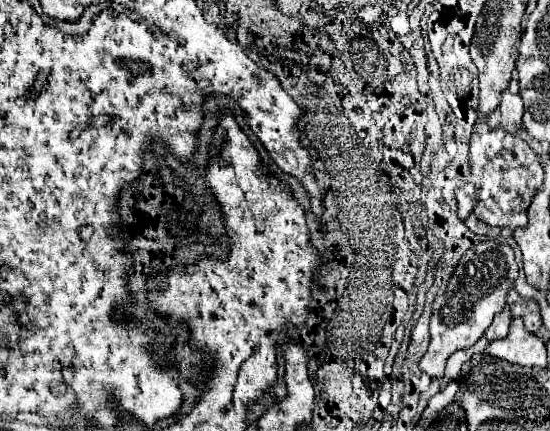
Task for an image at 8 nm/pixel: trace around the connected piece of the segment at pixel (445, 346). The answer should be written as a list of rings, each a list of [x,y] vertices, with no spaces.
[[[485,239],[477,243],[473,249],[461,257],[447,293],[441,299],[433,301],[433,317],[431,317],[431,343],[427,353],[421,357],[419,367],[431,377],[443,377],[445,361],[459,349],[467,349],[475,345],[479,337],[483,337],[485,329],[491,325],[491,319],[505,309],[505,299],[513,281],[517,277],[515,253],[509,245],[499,243],[495,239]]]

